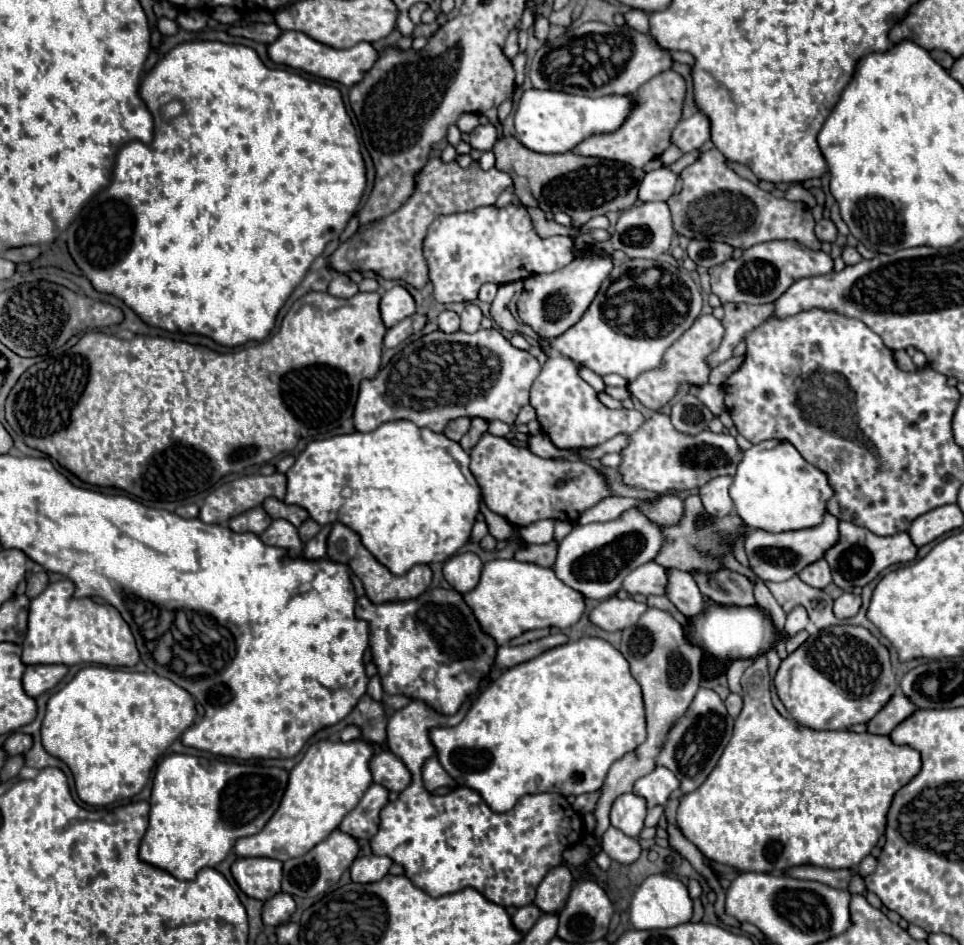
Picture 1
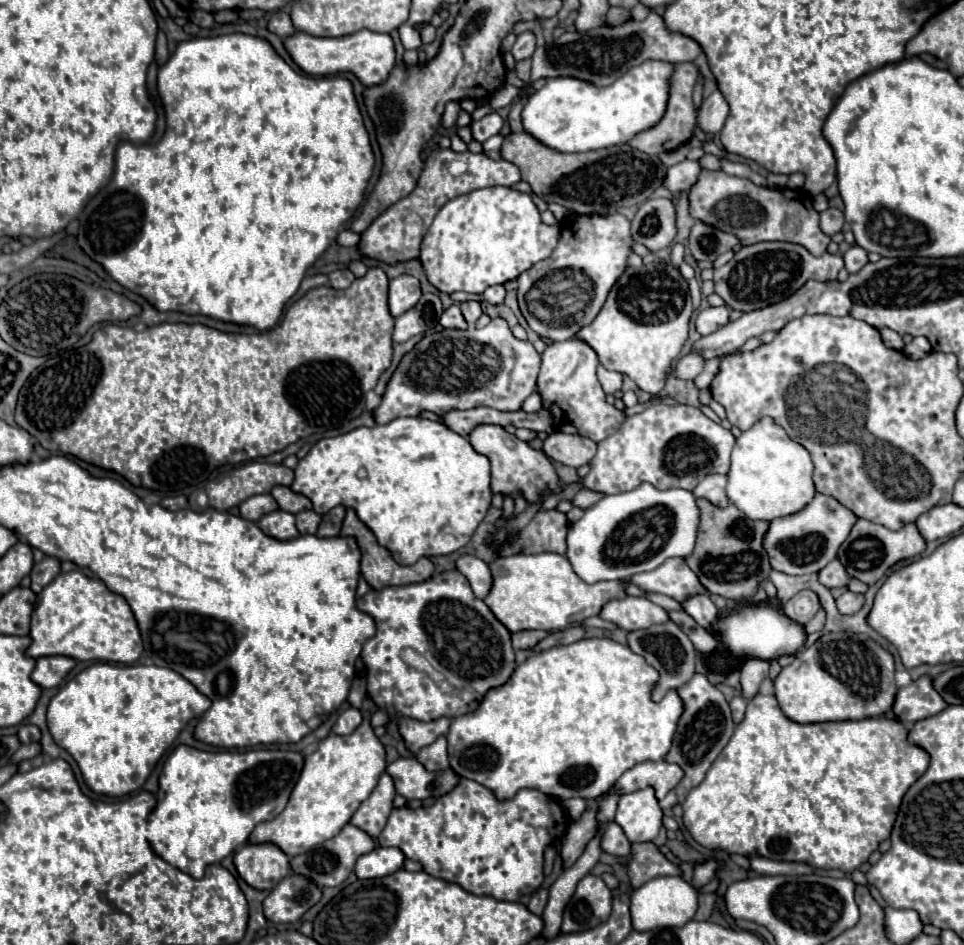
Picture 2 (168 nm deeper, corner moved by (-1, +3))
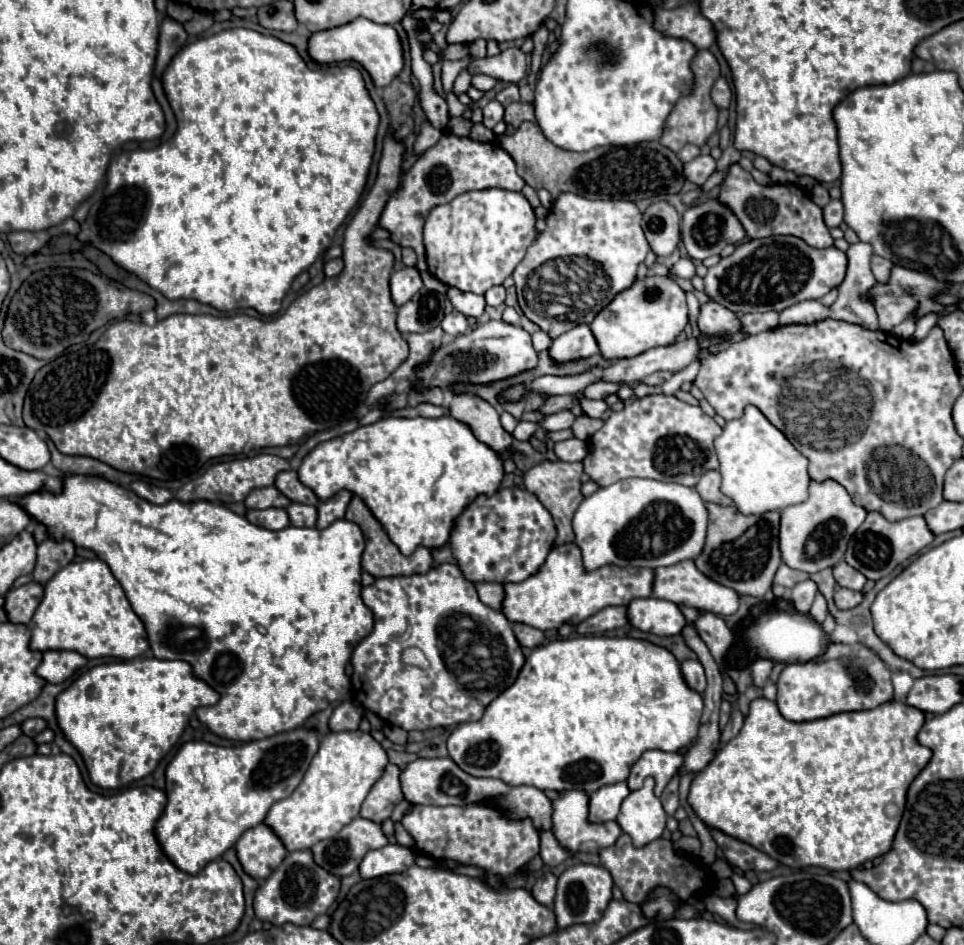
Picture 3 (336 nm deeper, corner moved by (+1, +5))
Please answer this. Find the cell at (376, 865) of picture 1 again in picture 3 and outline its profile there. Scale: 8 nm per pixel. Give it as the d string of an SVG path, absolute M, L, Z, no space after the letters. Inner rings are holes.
M386 844L384 848L370 850L360 862L362 878L378 878L384 874L406 872L416 862L416 854L400 844Z

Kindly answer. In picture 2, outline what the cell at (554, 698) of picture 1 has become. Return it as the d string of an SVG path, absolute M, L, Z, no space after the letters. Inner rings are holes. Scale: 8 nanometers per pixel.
M584 638L584 640L578 640L574 644L568 644L568 646L556 646L556 648L550 648L550 650L544 650L544 652L536 652L532 654L524 664L520 664L512 678L508 680L508 684L500 686L500 688L492 688L492 692L488 692L488 696L484 696L484 700L480 702L478 710L472 712L472 714L464 714L464 716L458 716L452 720L450 724L450 730L446 734L446 740L448 740L448 754L450 754L450 766L456 774L460 774L462 778L472 778L488 788L492 788L496 792L496 796L500 796L500 800L506 800L506 798L512 798L518 790L522 788L534 788L534 790L540 790L556 800L568 800L568 798L584 798L584 800L592 800L596 796L600 796L602 792L610 790L610 786L628 770L632 768L634 764L638 762L644 762L644 760L662 760L670 746L672 746L672 738L676 734L676 726L678 726L678 720L684 712L684 704L678 696L676 690L668 690L668 694L660 700L660 702L654 702L652 700L652 690L654 686L658 684L658 678L660 674L656 672L656 668L652 668L644 656L640 654L634 654L628 646L624 644L618 644L610 638Z

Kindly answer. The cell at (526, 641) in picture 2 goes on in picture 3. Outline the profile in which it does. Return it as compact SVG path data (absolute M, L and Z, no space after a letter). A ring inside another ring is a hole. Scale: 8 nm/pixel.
M514 624L514 634L516 634L520 646L526 646L526 648L536 648L544 640L542 630L536 630L526 624Z

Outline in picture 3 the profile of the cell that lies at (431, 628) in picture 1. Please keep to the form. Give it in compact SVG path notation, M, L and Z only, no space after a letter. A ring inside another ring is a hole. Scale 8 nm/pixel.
M440 564L416 576L378 578L362 590L362 600L374 614L374 630L352 652L354 696L388 724L426 730L480 720L486 706L514 684L524 666L512 622L482 604L474 584L466 582L454 564ZM406 646L420 648L432 670L402 664L400 652Z

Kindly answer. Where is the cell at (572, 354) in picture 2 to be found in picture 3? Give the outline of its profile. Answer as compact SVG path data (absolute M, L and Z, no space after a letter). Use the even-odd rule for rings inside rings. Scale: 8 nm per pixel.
M586 324L576 326L574 330L568 330L566 334L558 336L556 340L552 340L552 346L548 348L548 354L556 364L590 358L598 352L598 344L590 332L590 326Z

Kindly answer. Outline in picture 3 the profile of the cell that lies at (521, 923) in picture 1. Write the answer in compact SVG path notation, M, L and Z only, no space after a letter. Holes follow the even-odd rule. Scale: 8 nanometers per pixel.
M546 872L542 874L534 886L532 886L532 896L536 902L540 902L542 906L552 906L554 902L554 894L556 894L556 876Z

